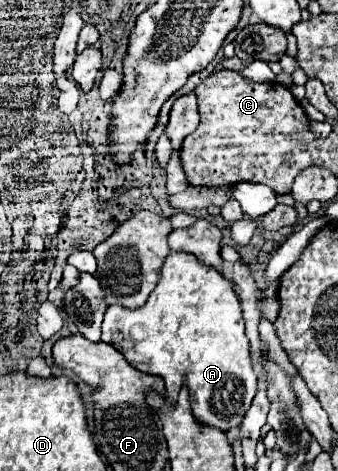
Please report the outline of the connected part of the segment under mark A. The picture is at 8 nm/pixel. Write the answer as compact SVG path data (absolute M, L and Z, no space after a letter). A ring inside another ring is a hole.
M169 253L165 267L161 269L161 281L143 307L128 309L120 305L109 305L103 319L101 341L121 351L123 357L131 365L135 365L135 369L163 377L167 399L171 403L177 401L177 395L185 385L189 389L193 417L201 425L215 427L223 433L241 425L257 393L257 375L251 367L251 351L249 339L245 337L241 301L229 279L225 279L211 267L199 265L199 261L195 261L195 257L191 257L189 253Z

